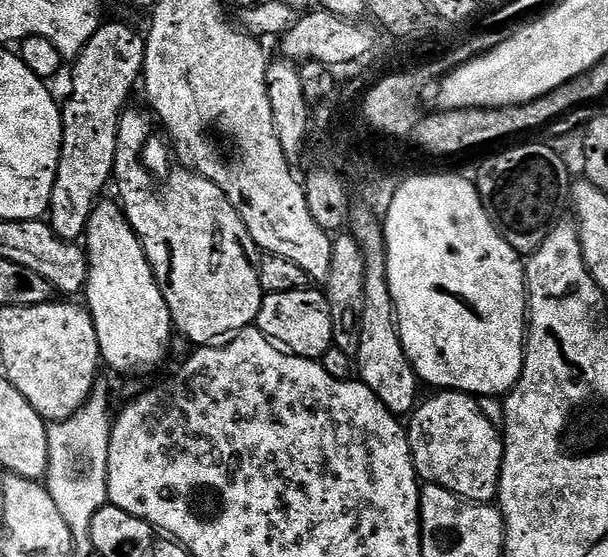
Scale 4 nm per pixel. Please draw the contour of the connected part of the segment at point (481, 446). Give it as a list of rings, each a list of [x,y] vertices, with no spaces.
[[[440,391],[432,400],[416,407],[409,423],[411,457],[415,460],[415,470],[420,481],[440,484],[454,496],[462,496],[472,502],[491,502],[499,490],[499,475],[503,469],[503,437],[500,429],[483,413],[476,397],[466,392]]]

